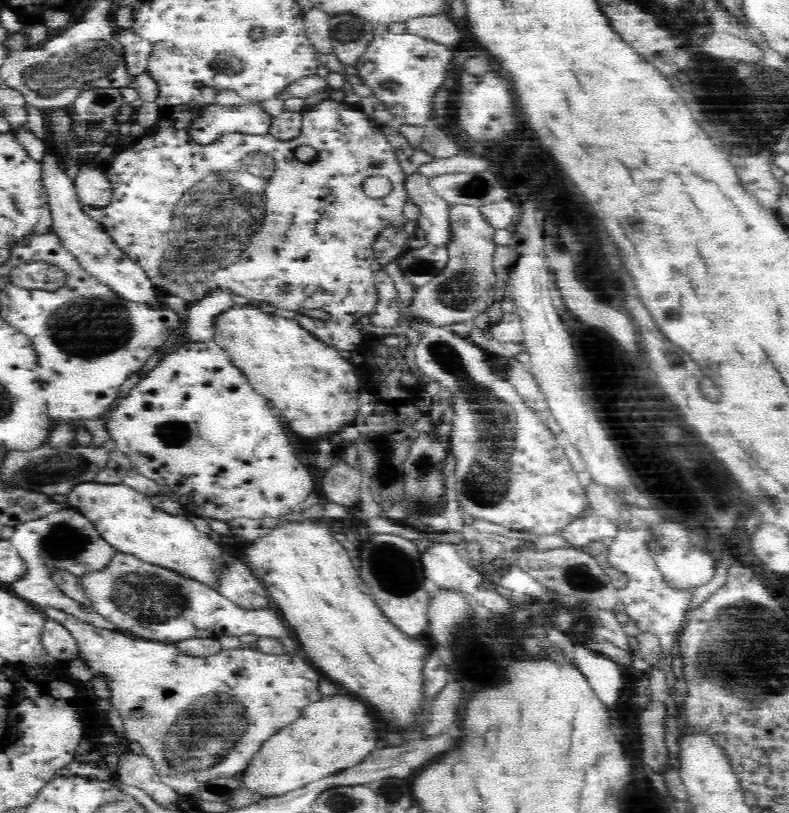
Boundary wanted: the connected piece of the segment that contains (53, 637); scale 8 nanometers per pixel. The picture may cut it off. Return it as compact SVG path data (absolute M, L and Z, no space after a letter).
M47 617L43 643L47 645L52 656L63 657L63 660L72 661L79 654L79 645L75 636L60 621Z

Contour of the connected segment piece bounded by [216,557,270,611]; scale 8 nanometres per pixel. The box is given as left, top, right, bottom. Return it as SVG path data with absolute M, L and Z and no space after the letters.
M240 557L231 564L230 571L223 576L222 587L216 589L244 610L270 608L270 596L262 586L262 581L251 573L249 566L240 560Z

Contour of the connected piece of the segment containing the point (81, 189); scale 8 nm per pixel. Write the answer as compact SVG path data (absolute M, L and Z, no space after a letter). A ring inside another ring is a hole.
M92 163L72 168L72 179L76 203L99 209L108 207L112 202L113 195L108 179Z

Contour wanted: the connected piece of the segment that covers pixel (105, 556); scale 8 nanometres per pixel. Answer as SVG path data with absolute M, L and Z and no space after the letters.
M74 508L58 510L50 516L21 523L15 528L10 541L28 565L28 572L18 582L9 585L10 590L26 601L30 601L40 610L44 608L44 604L54 604L56 608L63 608L68 614L88 624L100 628L105 626L116 628L115 624L111 625L107 617L92 605L84 604L83 601L76 600L59 590L57 584L50 578L50 568L65 568L76 576L82 576L90 568L100 568L101 565L108 564L108 560L112 558L112 552L117 551L115 546L104 540L104 537L98 533L90 518L76 512Z

